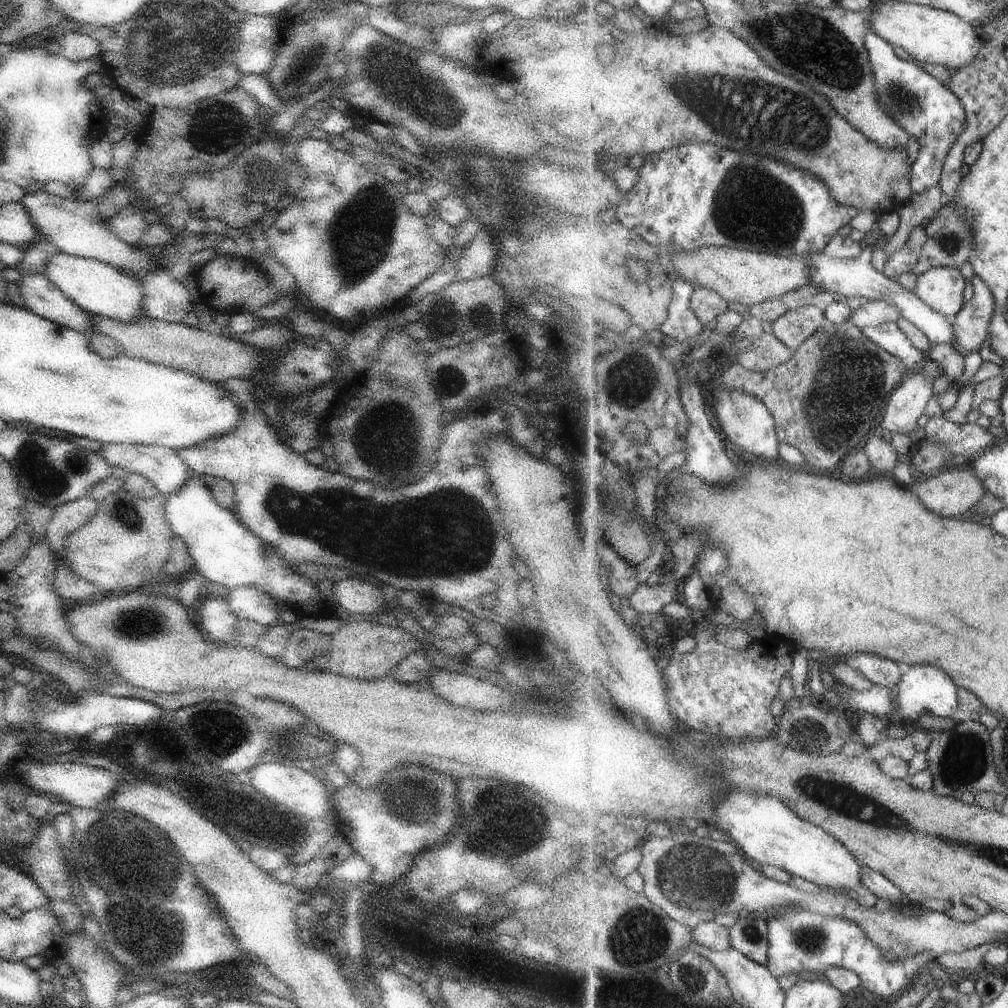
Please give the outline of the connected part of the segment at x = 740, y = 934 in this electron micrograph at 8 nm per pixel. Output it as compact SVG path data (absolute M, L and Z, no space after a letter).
M755 915L753 918L739 918L730 926L730 946L736 948L755 962L765 965L768 959L768 917Z

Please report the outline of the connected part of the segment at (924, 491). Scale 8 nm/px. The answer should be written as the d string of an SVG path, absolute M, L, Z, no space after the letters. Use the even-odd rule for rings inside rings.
M968 465L945 468L932 477L921 477L914 480L909 488L921 503L941 516L963 516L967 510L972 510L975 504L979 504L988 491L986 484L983 484Z

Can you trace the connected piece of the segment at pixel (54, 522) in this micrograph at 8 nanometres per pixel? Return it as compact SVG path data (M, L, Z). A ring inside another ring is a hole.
M82 496L54 509L53 516L45 527L45 541L56 557L63 556L67 537L79 530L97 512L98 506L98 501Z

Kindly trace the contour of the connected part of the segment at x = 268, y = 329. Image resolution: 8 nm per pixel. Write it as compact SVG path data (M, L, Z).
M265 324L258 329L244 333L235 333L227 325L219 333L223 336L233 337L239 342L258 347L259 350L261 348L273 348L273 346L279 348L279 346L283 346L289 339L295 337L290 326L273 326L273 324Z

